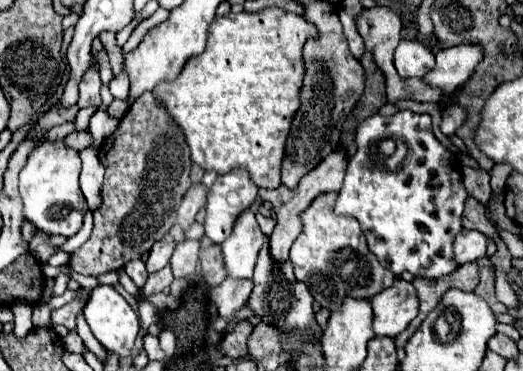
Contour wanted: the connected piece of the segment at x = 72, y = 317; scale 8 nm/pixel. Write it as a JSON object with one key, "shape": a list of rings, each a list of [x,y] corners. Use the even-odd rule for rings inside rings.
{"shape":[[[74,300],[72,304],[66,304],[58,310],[54,310],[52,312],[52,324],[64,324],[68,330],[74,330],[76,328],[76,314],[82,308],[84,308],[84,302]]]}

